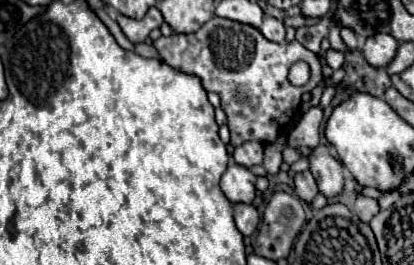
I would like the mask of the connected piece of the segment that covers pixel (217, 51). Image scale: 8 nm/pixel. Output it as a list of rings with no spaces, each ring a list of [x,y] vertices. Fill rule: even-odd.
[[[211,17],[191,35],[173,33],[169,37],[159,37],[153,41],[153,47],[169,67],[199,77],[205,91],[219,93],[233,147],[239,147],[245,141],[275,143],[281,127],[279,121],[287,121],[287,115],[297,115],[301,95],[321,81],[321,63],[317,55],[299,41],[271,43],[269,39],[263,39],[259,29],[221,17]],[[297,61],[305,61],[311,67],[307,87],[295,87],[287,79],[291,65]]]

